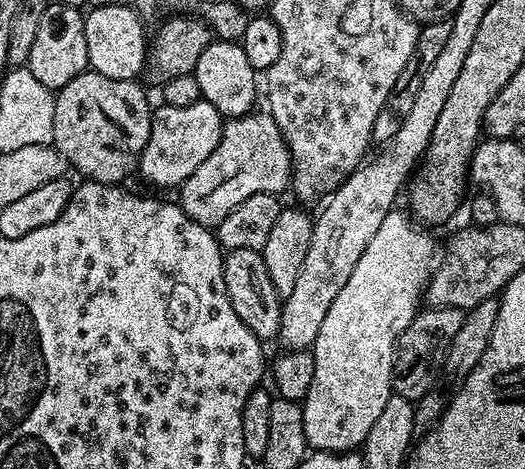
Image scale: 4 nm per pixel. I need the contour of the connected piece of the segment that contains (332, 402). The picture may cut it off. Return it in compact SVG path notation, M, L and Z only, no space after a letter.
M393 210L381 222L377 234L365 246L365 254L349 274L349 282L338 292L333 306L317 330L313 345L315 361L313 362L313 383L309 385L309 394L301 401L303 426L308 445L316 452L349 452L358 449L373 430L385 402L392 396L391 375L395 365L395 345L409 322L421 311L421 297L431 281L431 273L437 267L435 240L426 227L420 226L406 211Z

